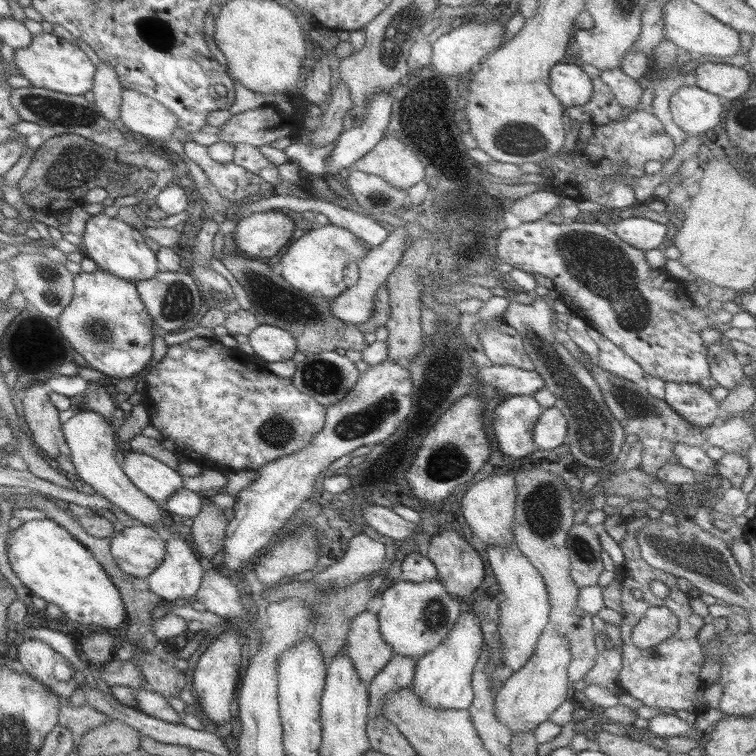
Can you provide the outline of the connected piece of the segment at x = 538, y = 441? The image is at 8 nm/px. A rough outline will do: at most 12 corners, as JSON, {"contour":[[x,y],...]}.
{"contour":[[543,409],[532,429],[535,450],[565,442],[568,420]]}

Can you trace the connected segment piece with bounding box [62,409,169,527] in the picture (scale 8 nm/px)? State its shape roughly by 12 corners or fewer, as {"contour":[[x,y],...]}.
{"contour":[[81,410],[62,424],[76,476],[142,525],[169,517],[114,457],[115,424]]}

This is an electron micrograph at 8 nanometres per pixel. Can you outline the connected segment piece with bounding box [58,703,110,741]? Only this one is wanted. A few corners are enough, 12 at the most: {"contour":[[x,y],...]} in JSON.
{"contour":[[63,703],[58,725],[75,741],[92,728],[106,724],[105,714],[88,705]]}

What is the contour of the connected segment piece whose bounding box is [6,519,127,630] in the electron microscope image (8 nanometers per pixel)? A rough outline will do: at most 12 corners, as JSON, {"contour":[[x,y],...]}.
{"contour":[[49,519],[8,533],[8,564],[70,619],[127,616],[94,554]]}

